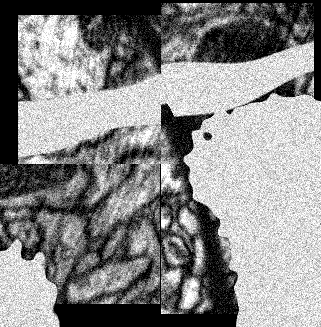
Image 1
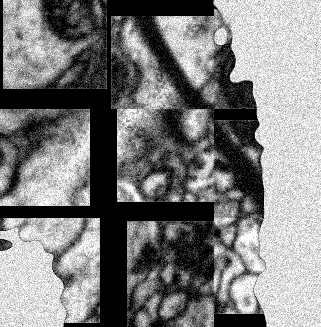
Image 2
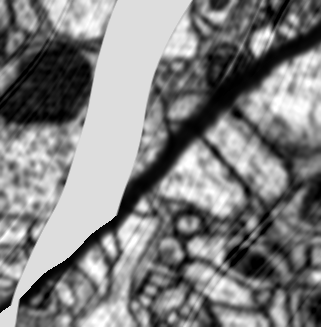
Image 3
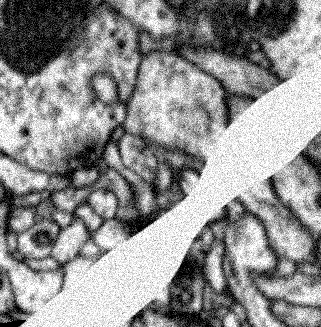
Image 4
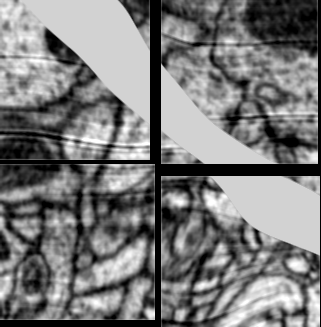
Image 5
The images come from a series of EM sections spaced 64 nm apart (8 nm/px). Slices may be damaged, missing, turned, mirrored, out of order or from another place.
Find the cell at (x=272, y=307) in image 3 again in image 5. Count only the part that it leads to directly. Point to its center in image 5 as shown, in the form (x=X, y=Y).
(x=87, y=216)

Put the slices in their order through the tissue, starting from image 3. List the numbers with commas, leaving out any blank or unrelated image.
3, 5, 1, 4, 2

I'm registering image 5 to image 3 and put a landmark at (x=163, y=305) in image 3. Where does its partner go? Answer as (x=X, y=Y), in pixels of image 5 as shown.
(x=186, y=306)

